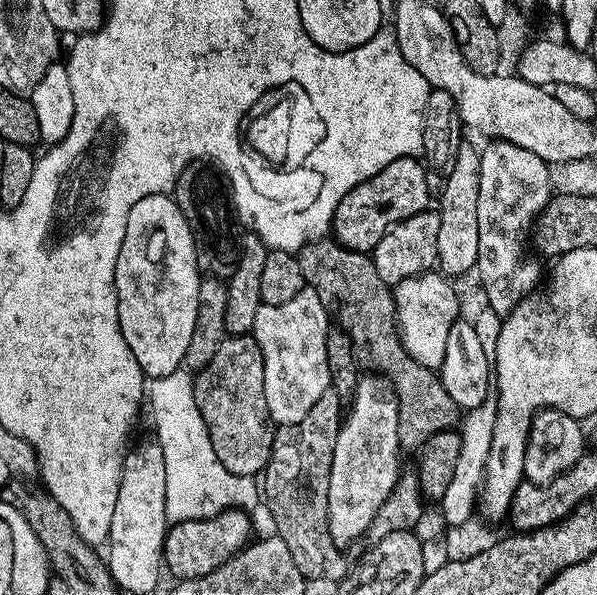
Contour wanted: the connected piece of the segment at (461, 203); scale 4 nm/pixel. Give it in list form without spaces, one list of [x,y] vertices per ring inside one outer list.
[[[469,141],[462,142],[459,153],[455,157],[455,165],[444,176],[445,184],[441,187],[441,207],[437,211],[439,217],[439,241],[437,242],[437,262],[440,274],[446,277],[465,275],[474,270],[479,257],[479,165],[480,150],[472,147]]]

